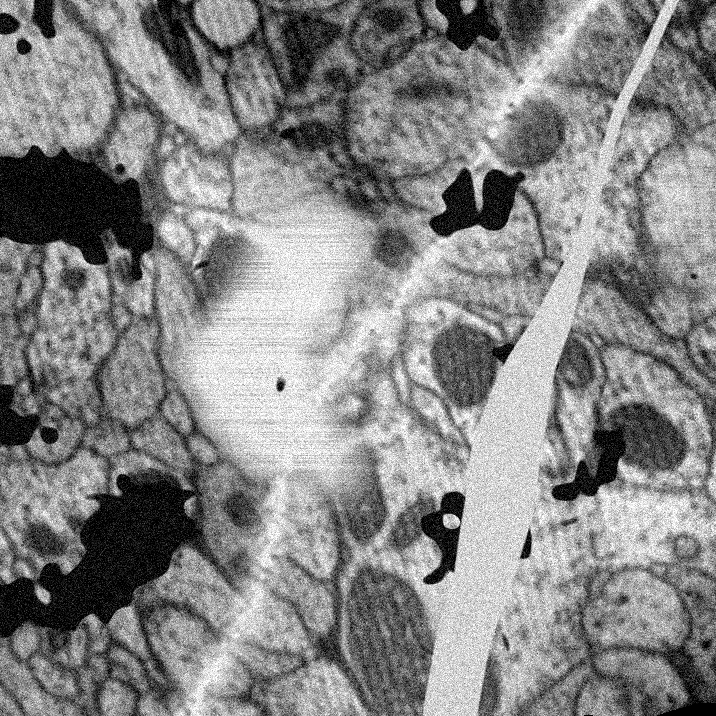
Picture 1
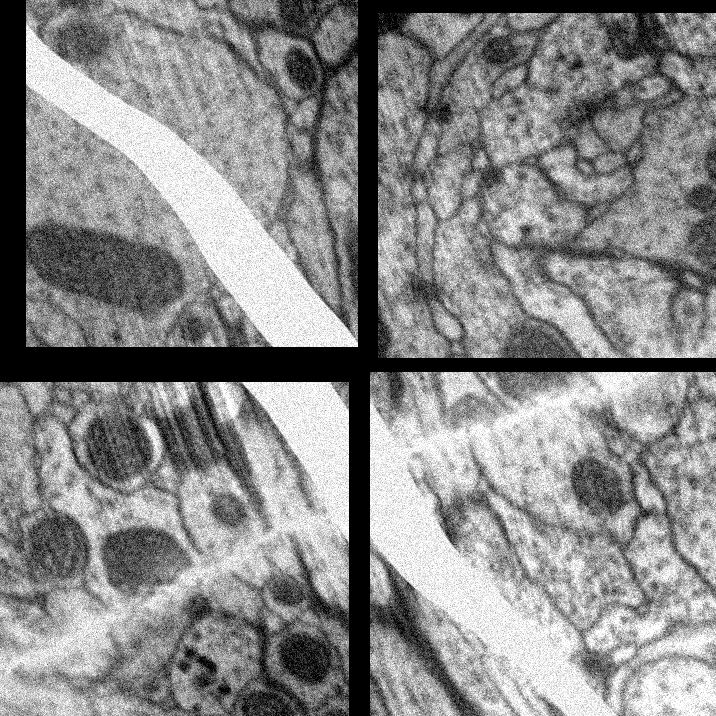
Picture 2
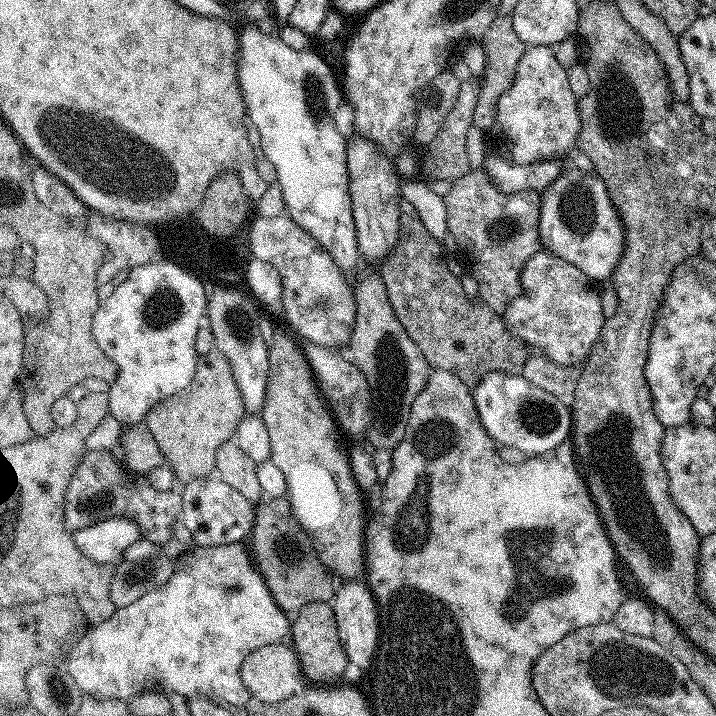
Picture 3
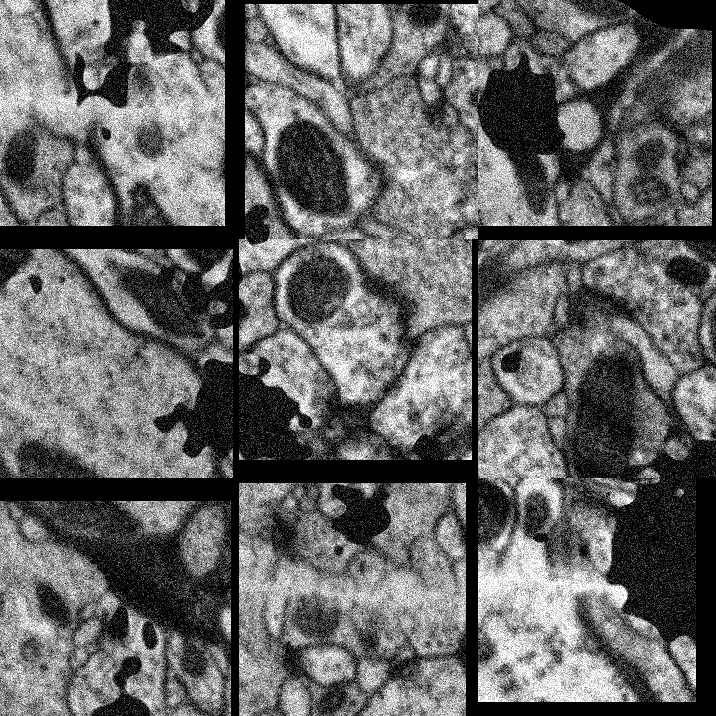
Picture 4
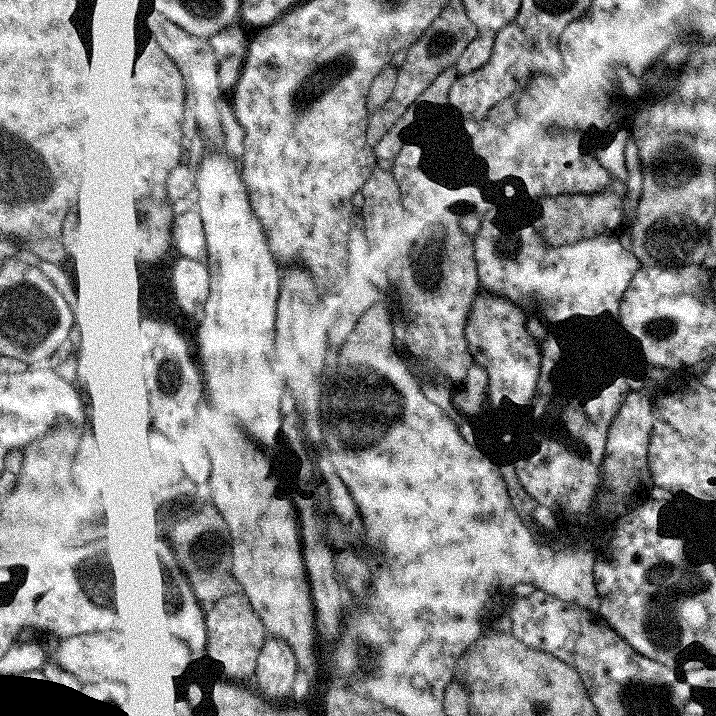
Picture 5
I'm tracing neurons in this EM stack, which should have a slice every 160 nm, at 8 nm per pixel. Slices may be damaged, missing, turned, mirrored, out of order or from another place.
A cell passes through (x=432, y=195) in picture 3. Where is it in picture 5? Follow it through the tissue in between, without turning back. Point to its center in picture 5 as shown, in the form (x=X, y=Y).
(x=359, y=249)

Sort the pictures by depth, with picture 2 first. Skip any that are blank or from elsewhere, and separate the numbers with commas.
2, 5, 3, 4, 1

